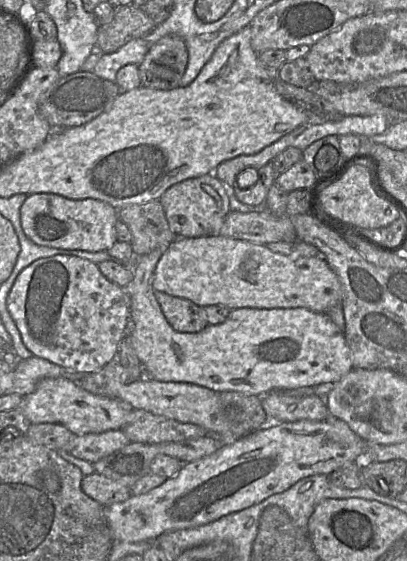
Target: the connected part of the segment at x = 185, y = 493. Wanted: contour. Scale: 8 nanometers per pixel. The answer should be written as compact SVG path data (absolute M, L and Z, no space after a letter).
M331 416L322 421L299 420L294 422L269 422L268 425L258 430L255 430L250 434L241 437L233 442L227 443L222 448L206 457L203 457L196 461L183 463L180 471L176 475L167 478L164 483L148 491L147 493L143 493L140 495L132 495L129 499L125 501L112 504L109 507L104 507L106 519L112 532L113 541L129 543L155 542L157 538L159 538L166 532L170 532L171 530L190 529L209 524L225 515L238 512L250 506L258 504L266 498L270 497L271 495L282 493L303 478L321 474L329 475L330 473L340 469L347 463L356 462L357 458L360 457L365 451L365 443L366 441L362 439L359 435L357 435L346 422Z

